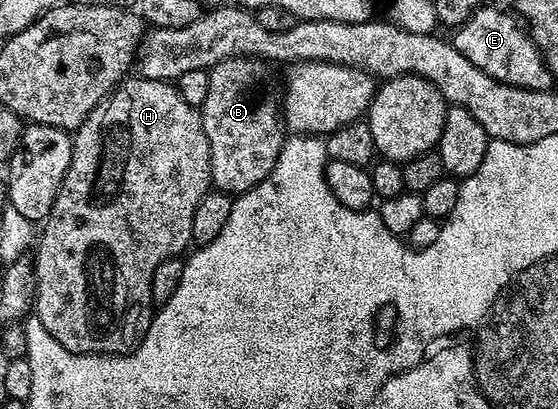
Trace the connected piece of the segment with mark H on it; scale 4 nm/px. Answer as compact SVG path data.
M143 77L125 78L105 96L94 110L84 119L83 125L76 128L72 141L72 160L66 169L66 177L54 197L54 205L48 218L43 220L44 232L39 232L35 244L36 259L36 297L34 300L35 318L42 321L46 333L58 341L66 349L79 355L126 355L136 350L144 332L152 321L153 312L148 311L152 303L152 278L154 269L162 265L162 261L175 259L189 250L192 243L190 224L194 222L194 209L198 209L198 201L212 187L212 166L210 165L210 145L206 141L206 133L202 125L202 114L197 108L186 105L171 82L163 79L146 79Z

